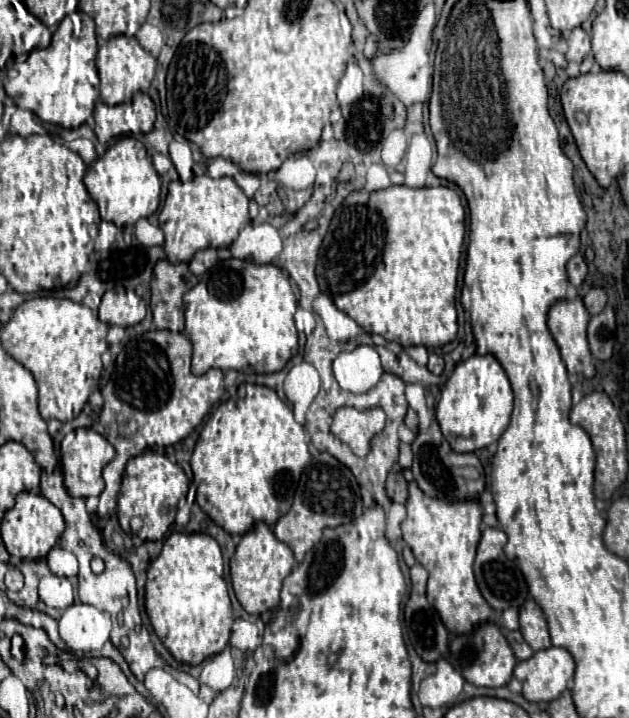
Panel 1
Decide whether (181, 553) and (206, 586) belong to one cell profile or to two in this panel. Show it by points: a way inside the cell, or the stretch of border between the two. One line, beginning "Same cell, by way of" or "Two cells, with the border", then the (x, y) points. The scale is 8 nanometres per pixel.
Same cell, by way of (192, 578)

